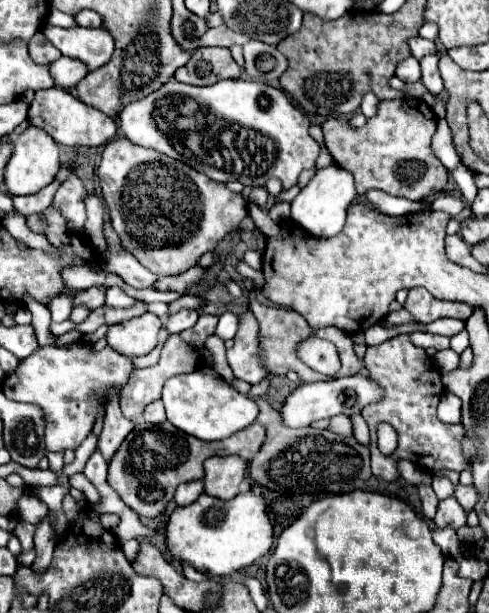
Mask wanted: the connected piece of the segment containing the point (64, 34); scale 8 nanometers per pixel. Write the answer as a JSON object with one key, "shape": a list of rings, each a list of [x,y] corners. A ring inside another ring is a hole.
{"shape":[[[44,26],[46,38],[64,54],[76,60],[82,60],[90,70],[96,70],[104,66],[112,52],[114,52],[114,40],[110,32],[100,28],[58,28],[58,26]]]}

